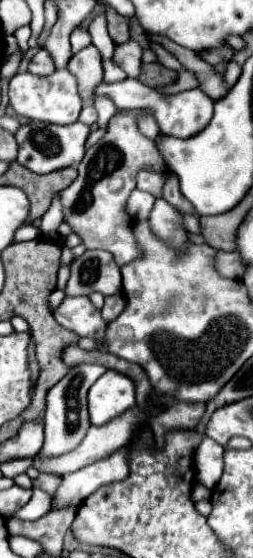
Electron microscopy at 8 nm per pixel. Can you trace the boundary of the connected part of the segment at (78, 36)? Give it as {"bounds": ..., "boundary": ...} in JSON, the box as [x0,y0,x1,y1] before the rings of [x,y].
{"bounds":[70,28,90,54],"boundary":[[[76,28],[70,36],[70,44],[72,44],[72,54],[76,54],[78,50],[82,50],[84,46],[90,44],[90,34],[88,30],[82,30],[82,28]]]}

